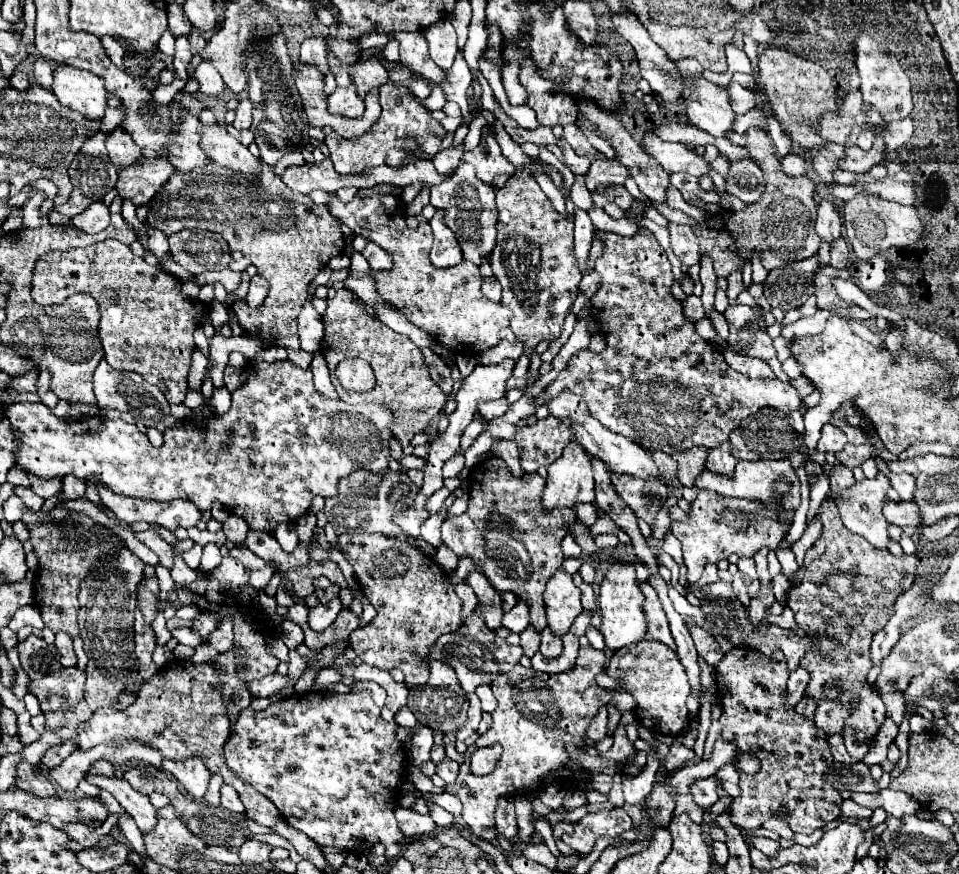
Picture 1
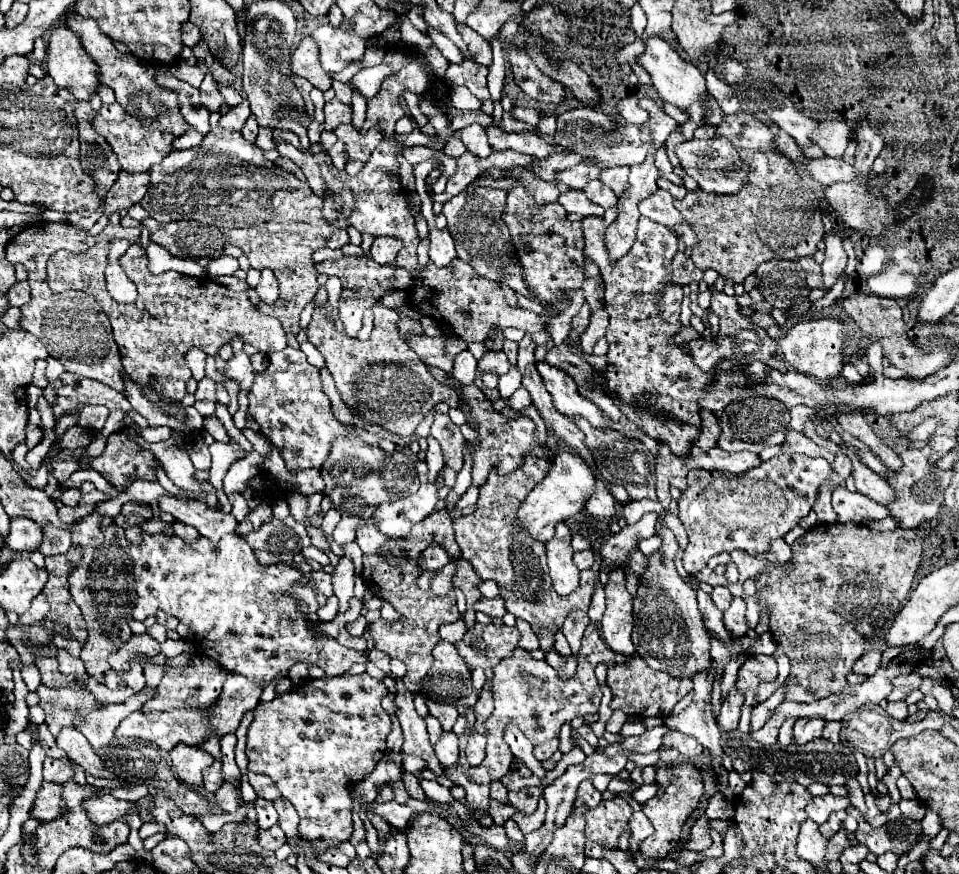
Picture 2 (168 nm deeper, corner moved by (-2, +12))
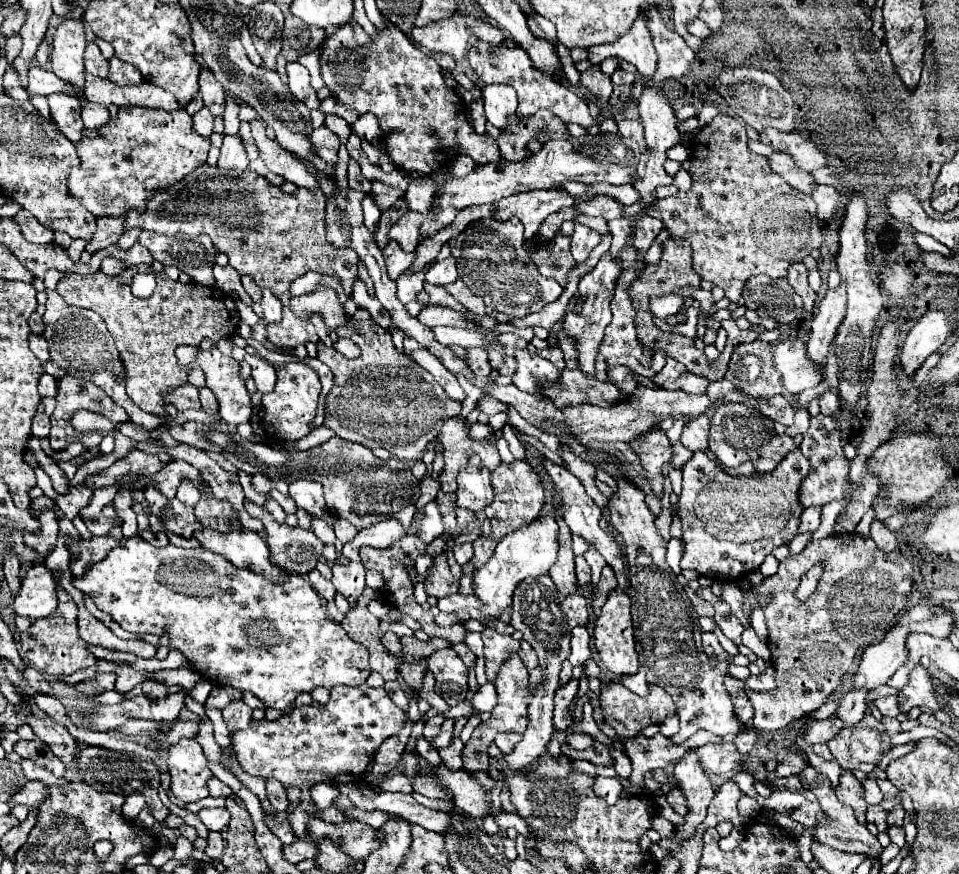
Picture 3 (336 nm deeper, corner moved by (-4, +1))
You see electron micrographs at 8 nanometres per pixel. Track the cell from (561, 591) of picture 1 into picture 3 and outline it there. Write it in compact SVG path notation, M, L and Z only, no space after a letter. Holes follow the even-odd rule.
M556 517L558 529L558 561L550 567L550 577L562 593L576 593L576 575L574 575L574 553L572 553L572 533L562 517Z

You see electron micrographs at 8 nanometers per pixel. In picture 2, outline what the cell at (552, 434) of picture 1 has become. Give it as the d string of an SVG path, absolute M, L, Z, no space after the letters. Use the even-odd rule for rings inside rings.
M462 386L462 394L466 398L466 402L472 406L472 414L476 418L478 424L478 436L480 436L480 446L474 448L472 446L472 456L474 456L474 468L472 468L472 484L476 484L478 488L486 482L486 476L490 472L492 466L498 468L498 474L508 474L512 470L518 470L524 464L524 458L540 448L540 450L548 450L546 442L538 444L534 438L534 430L536 424L532 422L532 418L528 416L516 416L516 418L504 418L502 412L498 412L492 404L492 400L488 400L488 396L472 386Z

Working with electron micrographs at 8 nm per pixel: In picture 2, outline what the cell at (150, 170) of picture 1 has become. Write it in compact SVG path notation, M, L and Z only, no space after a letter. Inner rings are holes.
M122 170L118 180L104 198L104 212L112 214L116 210L128 210L132 204L144 198L146 190L148 190L148 172L128 174Z

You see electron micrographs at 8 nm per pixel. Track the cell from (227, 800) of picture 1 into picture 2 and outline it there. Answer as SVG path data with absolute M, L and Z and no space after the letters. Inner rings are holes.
M224 782L220 786L220 790L214 794L216 804L224 810L224 812L234 812L238 810L238 794L240 794L240 786L234 782Z

